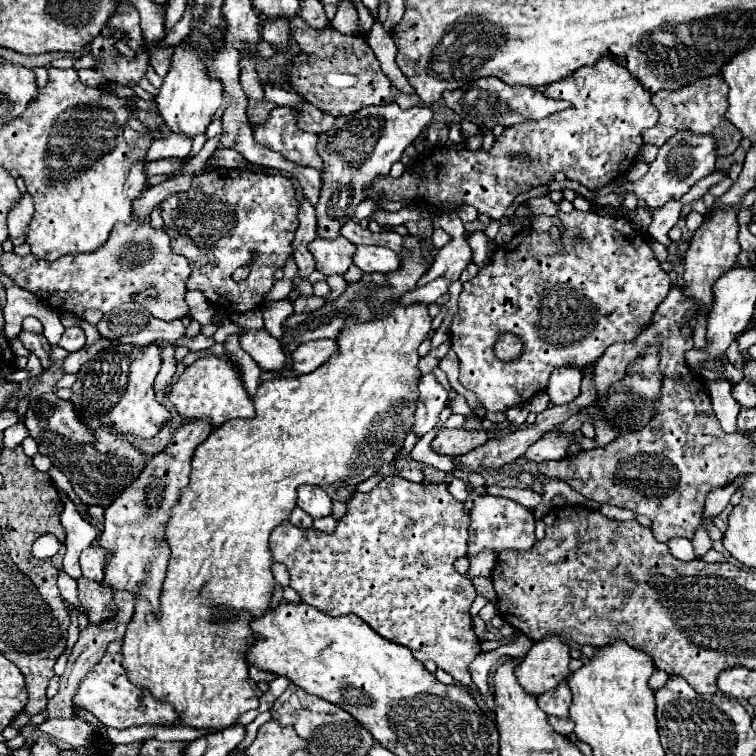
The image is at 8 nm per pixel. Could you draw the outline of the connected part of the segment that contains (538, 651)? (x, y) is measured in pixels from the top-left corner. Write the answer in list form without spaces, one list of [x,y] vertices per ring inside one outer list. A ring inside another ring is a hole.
[[[550,637],[534,643],[528,655],[520,659],[514,673],[528,693],[540,695],[554,689],[562,679],[570,675],[570,659],[570,647],[558,637]]]

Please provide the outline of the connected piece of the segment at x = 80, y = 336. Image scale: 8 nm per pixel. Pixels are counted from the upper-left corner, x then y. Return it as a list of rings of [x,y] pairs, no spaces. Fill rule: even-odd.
[[[70,327],[70,329],[64,331],[64,335],[62,335],[62,339],[60,339],[58,345],[72,353],[72,351],[80,351],[84,347],[84,343],[86,343],[84,331],[80,327]]]

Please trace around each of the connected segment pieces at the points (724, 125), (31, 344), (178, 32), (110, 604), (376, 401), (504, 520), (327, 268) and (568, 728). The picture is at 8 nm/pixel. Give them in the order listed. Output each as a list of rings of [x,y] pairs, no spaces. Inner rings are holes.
[[[704,77],[704,81],[694,81],[692,85],[686,85],[684,89],[678,91],[660,91],[652,95],[652,103],[656,109],[660,111],[658,123],[652,129],[646,129],[642,133],[644,143],[652,143],[652,145],[664,145],[664,141],[668,141],[670,137],[674,137],[674,133],[688,129],[692,133],[706,133],[706,135],[714,135],[716,137],[716,155],[718,157],[728,157],[736,151],[736,147],[740,145],[742,133],[724,119],[724,113],[728,109],[728,85],[724,83],[722,77]]]
[[[22,331],[22,333],[20,333],[20,341],[22,341],[22,345],[24,345],[28,351],[32,351],[36,357],[40,357],[40,363],[42,363],[42,369],[44,369],[44,371],[54,365],[54,361],[50,359],[52,349],[50,349],[50,345],[48,345],[48,341],[46,341],[44,335],[36,335],[36,333]]]
[[[187,5],[182,19],[169,31],[166,37],[160,42],[161,47],[168,47],[171,43],[180,43],[191,31],[192,5]]]
[[[86,577],[78,579],[78,597],[80,603],[88,609],[88,621],[100,623],[116,615],[116,605],[112,599],[112,589],[102,583],[88,581]]]
[[[412,303],[412,305],[394,305],[394,309],[390,309],[386,315],[376,317],[372,321],[360,323],[358,317],[352,313],[352,317],[348,317],[348,321],[344,323],[344,329],[338,333],[336,337],[336,345],[338,345],[338,353],[332,355],[324,365],[320,365],[316,371],[308,373],[308,375],[300,375],[300,377],[274,377],[270,381],[264,381],[254,397],[254,407],[256,407],[256,415],[254,419],[248,421],[240,421],[240,419],[232,419],[226,421],[224,425],[220,425],[220,429],[214,429],[210,433],[210,437],[200,443],[200,447],[196,447],[194,455],[192,455],[192,471],[190,471],[190,483],[180,491],[178,503],[172,507],[166,531],[164,531],[164,541],[170,547],[170,561],[168,561],[168,569],[166,569],[166,579],[162,585],[162,597],[160,597],[160,609],[152,609],[152,605],[148,605],[148,601],[144,601],[144,597],[136,599],[136,609],[134,609],[134,617],[128,623],[126,635],[124,635],[124,647],[122,647],[122,665],[128,671],[128,677],[134,685],[138,687],[146,687],[150,689],[150,693],[154,695],[154,699],[164,699],[168,703],[172,703],[172,707],[180,713],[180,723],[182,725],[190,725],[196,729],[204,729],[204,727],[230,727],[242,713],[250,711],[250,709],[258,709],[258,697],[260,697],[260,689],[256,685],[254,679],[250,679],[248,675],[248,661],[246,661],[246,651],[254,641],[254,633],[250,629],[250,621],[252,617],[260,617],[268,611],[270,607],[270,599],[274,593],[274,577],[272,577],[272,553],[268,547],[268,537],[272,533],[274,527],[278,527],[280,523],[284,523],[284,519],[290,519],[292,509],[296,507],[296,489],[300,485],[332,485],[332,483],[346,483],[348,487],[354,487],[362,481],[366,481],[368,477],[372,477],[384,463],[392,461],[398,451],[402,449],[402,443],[406,439],[406,435],[410,433],[410,429],[414,427],[414,411],[416,411],[416,401],[420,397],[418,393],[418,381],[422,377],[420,369],[418,369],[418,347],[420,343],[428,337],[430,333],[430,323],[432,317],[428,315],[428,305],[426,303]]]
[[[480,495],[474,499],[474,507],[470,509],[470,527],[468,527],[468,557],[482,553],[484,549],[492,549],[496,555],[504,549],[532,549],[536,543],[534,537],[534,515],[530,509],[518,505],[516,501],[504,499],[504,497],[490,497],[490,495]]]
[[[316,237],[310,243],[310,253],[314,255],[316,269],[324,275],[344,275],[348,267],[352,265],[352,253],[356,251],[356,245],[352,245],[348,239],[320,239]]]
[[[550,717],[550,725],[554,731],[562,733],[562,735],[570,735],[574,731],[574,721],[570,717],[566,719],[558,719],[558,717]]]

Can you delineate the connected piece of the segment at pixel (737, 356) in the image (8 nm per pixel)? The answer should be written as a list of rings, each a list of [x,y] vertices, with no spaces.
[[[734,341],[734,343],[730,345],[730,349],[726,351],[726,357],[728,357],[728,361],[730,361],[736,369],[740,369],[740,371],[744,369],[744,365],[742,365],[742,363],[744,363],[744,357],[742,357],[742,353],[738,351],[738,343],[736,343],[736,341]]]

